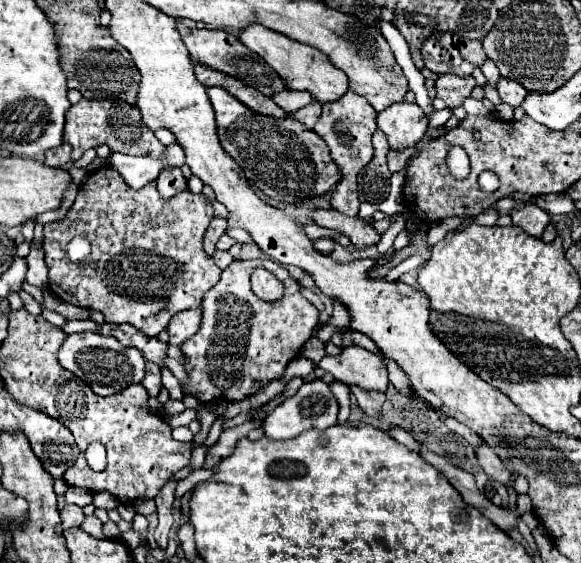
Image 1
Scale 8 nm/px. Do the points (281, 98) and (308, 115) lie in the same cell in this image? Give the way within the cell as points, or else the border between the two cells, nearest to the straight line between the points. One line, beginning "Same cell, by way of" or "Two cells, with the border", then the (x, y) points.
Two cells, with the border (292, 114), (296, 113), (299, 109), (306, 107), (309, 103), (312, 103), (313, 99)

